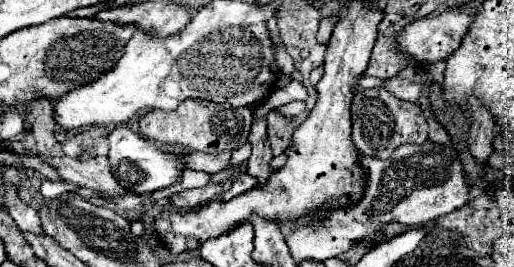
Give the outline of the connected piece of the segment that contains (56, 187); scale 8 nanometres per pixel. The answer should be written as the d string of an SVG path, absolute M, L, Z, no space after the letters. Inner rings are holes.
M44 180L42 186L40 186L40 194L50 200L50 198L58 198L64 192L72 192L76 188L78 186L74 186L72 182L50 182L50 180Z

